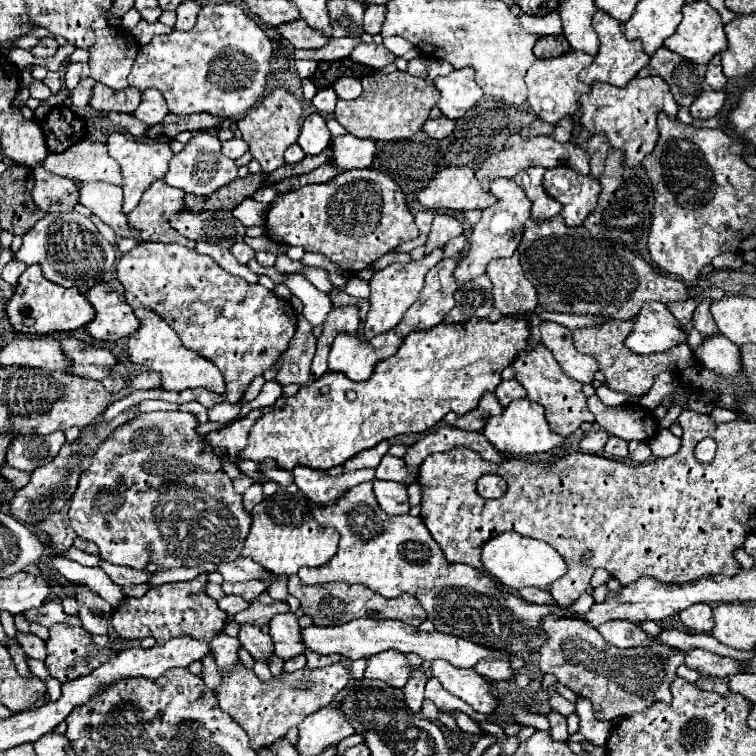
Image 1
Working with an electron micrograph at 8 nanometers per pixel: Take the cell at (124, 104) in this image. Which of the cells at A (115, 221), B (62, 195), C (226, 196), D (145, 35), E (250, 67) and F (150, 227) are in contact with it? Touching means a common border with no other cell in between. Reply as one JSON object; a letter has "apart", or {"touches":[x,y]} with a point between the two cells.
{"A":"apart","B":"apart","C":"apart","D":"apart","E":{"touches":[135,87]},"F":"apart"}

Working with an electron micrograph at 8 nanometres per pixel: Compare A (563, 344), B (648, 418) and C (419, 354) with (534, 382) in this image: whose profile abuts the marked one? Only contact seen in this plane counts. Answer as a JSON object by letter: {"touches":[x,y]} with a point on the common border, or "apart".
{"A":{"touches":[559,364]},"B":{"touches":[590,411]},"C":{"touches":[517,356]}}

